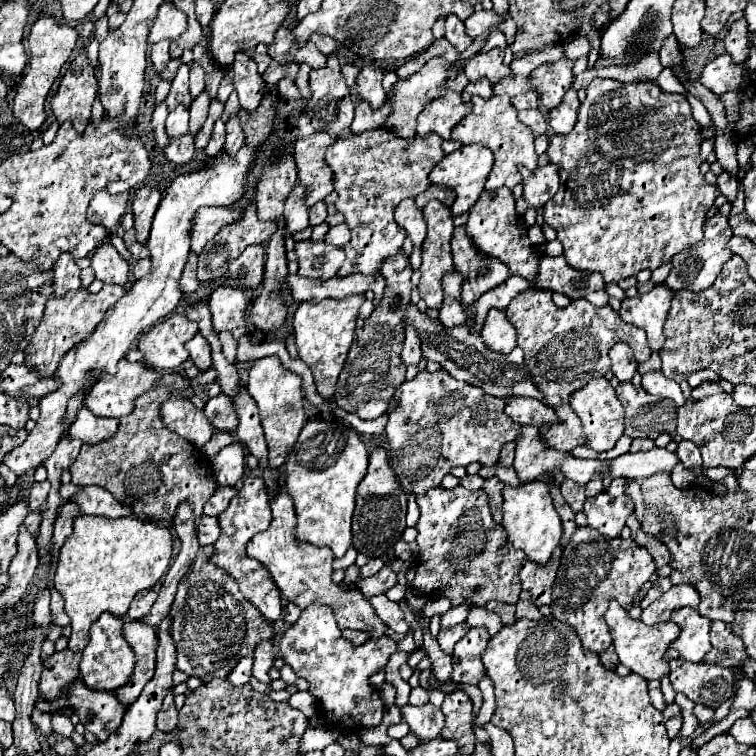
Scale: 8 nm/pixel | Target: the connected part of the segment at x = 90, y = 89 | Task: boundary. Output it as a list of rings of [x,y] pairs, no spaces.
[[[79,54],[67,68],[57,94],[51,98],[51,110],[59,124],[69,120],[77,132],[85,130],[91,118],[91,104],[97,94],[97,80],[85,54]]]

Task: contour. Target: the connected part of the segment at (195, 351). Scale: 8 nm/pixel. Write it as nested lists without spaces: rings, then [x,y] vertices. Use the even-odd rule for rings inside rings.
[[[197,332],[189,342],[187,342],[187,350],[189,350],[189,358],[195,362],[195,366],[199,368],[199,372],[205,372],[213,362],[211,362],[211,348],[209,342],[205,340],[205,336],[201,336],[201,332]]]

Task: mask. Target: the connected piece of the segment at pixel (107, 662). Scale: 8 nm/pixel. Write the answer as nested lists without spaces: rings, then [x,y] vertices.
[[[103,612],[99,620],[91,628],[91,640],[83,650],[83,660],[81,660],[81,678],[85,686],[93,690],[109,690],[115,692],[121,686],[125,686],[135,670],[135,652],[133,648],[125,642],[123,636],[123,620],[113,616],[111,612]]]

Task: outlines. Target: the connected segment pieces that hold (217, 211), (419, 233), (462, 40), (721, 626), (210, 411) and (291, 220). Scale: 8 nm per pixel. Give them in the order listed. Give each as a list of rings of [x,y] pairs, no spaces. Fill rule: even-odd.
[[[199,208],[191,224],[191,252],[201,254],[205,244],[223,228],[223,224],[237,220],[241,210],[237,208]]]
[[[413,198],[403,200],[397,210],[395,210],[395,222],[407,232],[409,240],[413,242],[413,246],[421,246],[427,234],[427,224],[423,220],[423,214],[419,208],[415,208]]]
[[[451,14],[447,16],[447,30],[445,30],[445,38],[457,48],[457,52],[463,52],[467,50],[471,44],[473,44],[473,38],[467,36],[465,32],[465,24],[459,16]]]
[[[711,622],[711,652],[703,658],[709,664],[733,668],[747,658],[745,644],[733,636],[727,622]]]
[[[223,392],[207,400],[203,414],[215,430],[233,432],[237,428],[237,414],[233,412],[233,402]]]
[[[297,184],[293,188],[293,192],[289,192],[287,200],[285,200],[285,210],[283,210],[283,218],[285,218],[285,232],[287,234],[295,234],[301,232],[303,228],[309,226],[307,222],[307,206],[305,206],[305,190]]]

